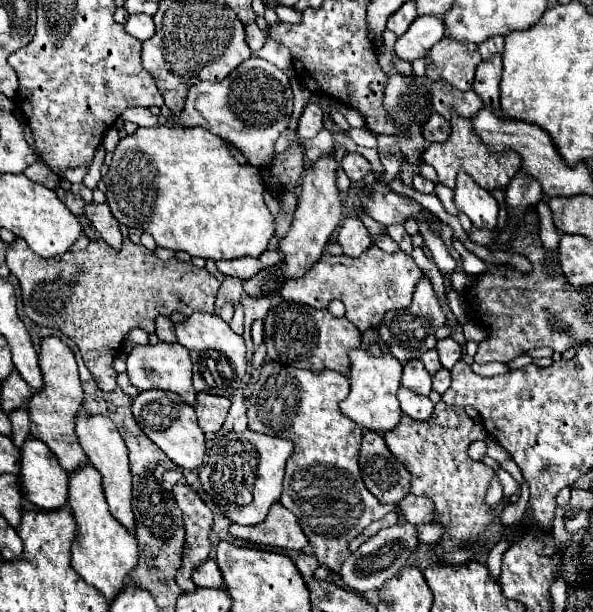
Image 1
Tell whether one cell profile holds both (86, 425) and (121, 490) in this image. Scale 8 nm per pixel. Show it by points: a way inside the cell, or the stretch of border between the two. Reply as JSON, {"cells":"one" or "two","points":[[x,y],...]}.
{"cells":"one","points":[[112,453]]}

